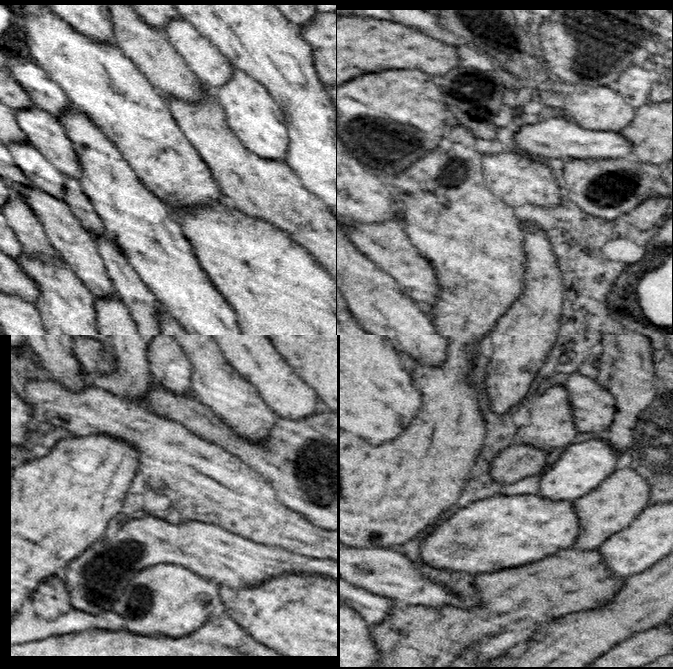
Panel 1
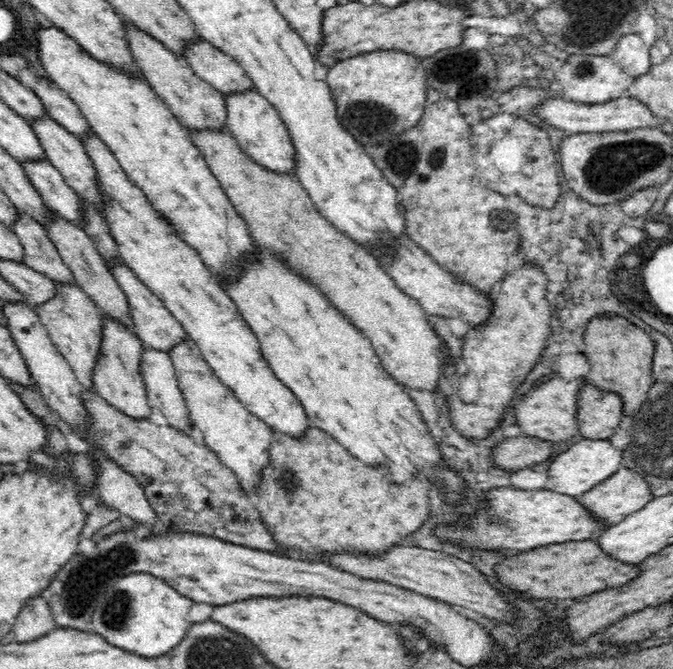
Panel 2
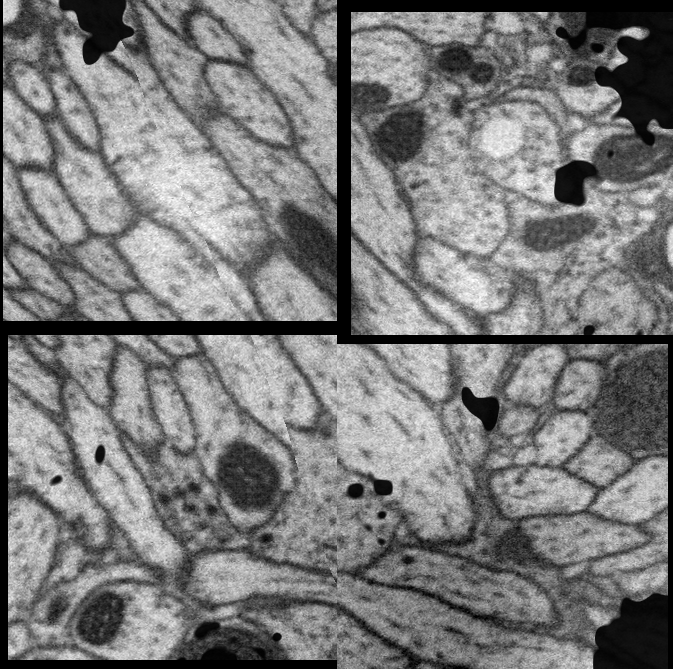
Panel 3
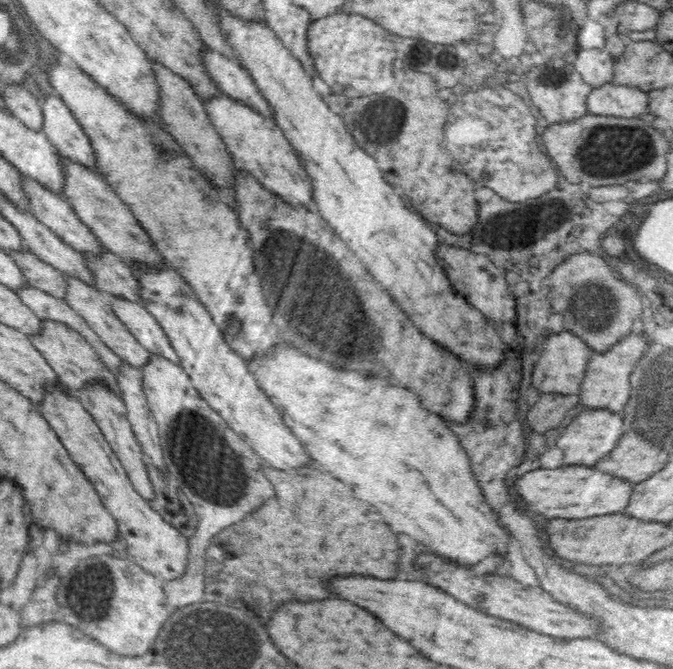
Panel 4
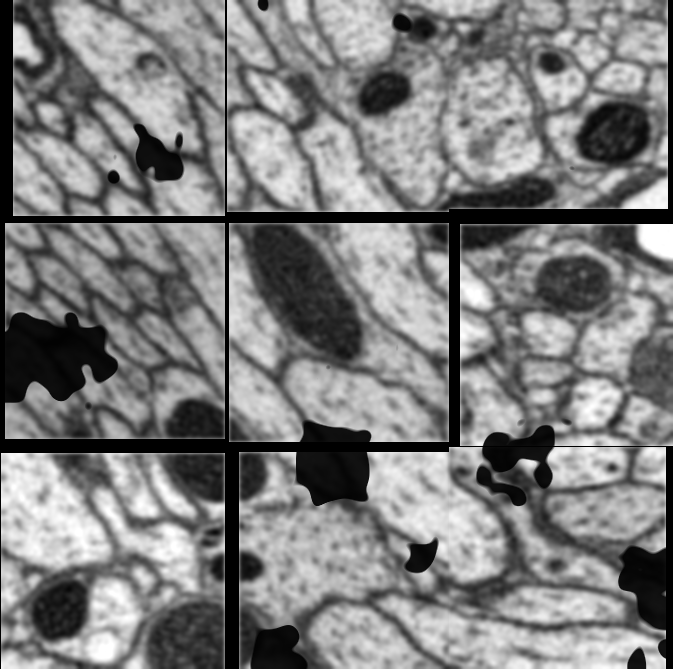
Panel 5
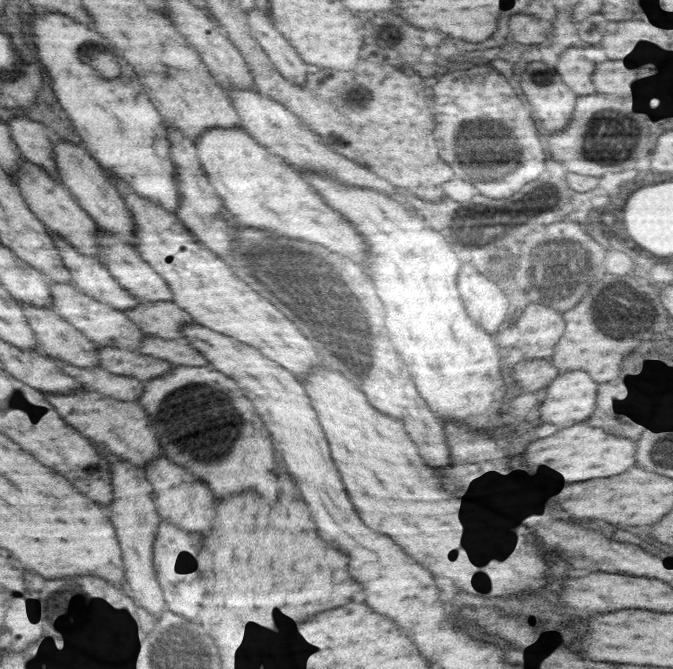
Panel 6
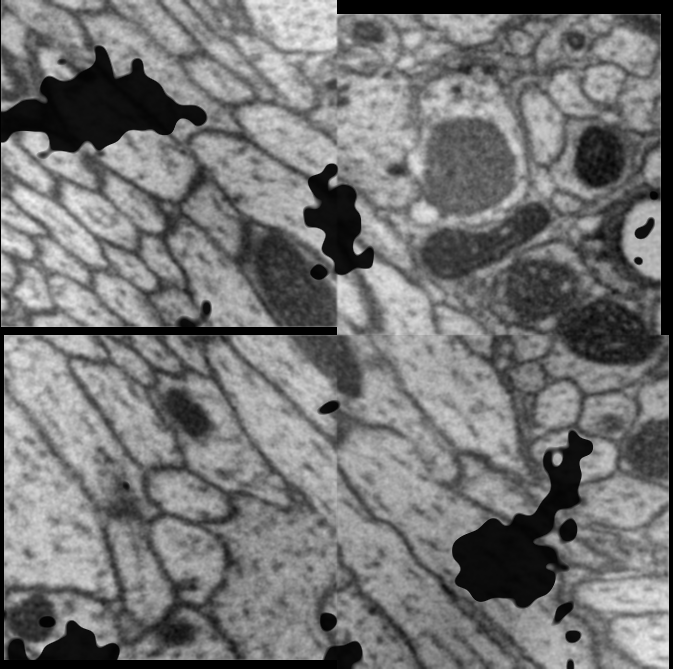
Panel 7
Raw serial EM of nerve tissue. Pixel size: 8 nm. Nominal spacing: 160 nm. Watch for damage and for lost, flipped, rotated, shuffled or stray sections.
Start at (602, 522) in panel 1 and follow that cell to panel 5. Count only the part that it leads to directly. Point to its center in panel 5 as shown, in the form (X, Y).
(644, 419)

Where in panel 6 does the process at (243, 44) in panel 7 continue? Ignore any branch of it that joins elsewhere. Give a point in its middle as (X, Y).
(287, 63)

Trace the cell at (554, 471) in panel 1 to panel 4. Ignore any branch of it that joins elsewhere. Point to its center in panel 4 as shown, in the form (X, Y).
(594, 434)

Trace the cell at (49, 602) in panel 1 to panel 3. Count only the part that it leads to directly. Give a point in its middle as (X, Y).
(14, 641)

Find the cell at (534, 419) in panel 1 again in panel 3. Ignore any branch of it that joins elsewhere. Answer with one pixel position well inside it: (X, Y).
(534, 381)

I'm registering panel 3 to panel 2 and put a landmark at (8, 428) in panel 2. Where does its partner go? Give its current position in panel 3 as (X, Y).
(27, 436)

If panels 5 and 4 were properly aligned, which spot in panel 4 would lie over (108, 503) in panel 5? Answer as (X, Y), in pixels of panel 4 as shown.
(107, 481)

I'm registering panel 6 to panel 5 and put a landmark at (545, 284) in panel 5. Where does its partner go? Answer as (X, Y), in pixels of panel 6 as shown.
(548, 287)

